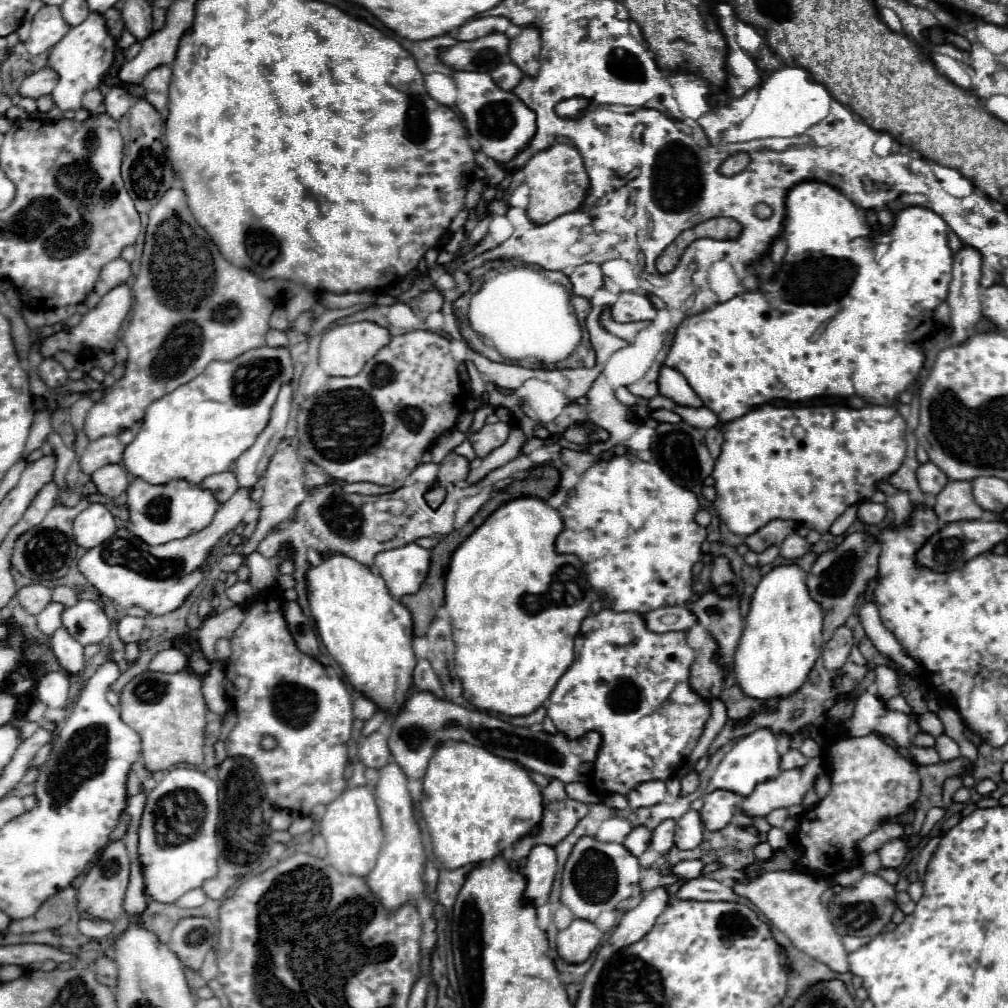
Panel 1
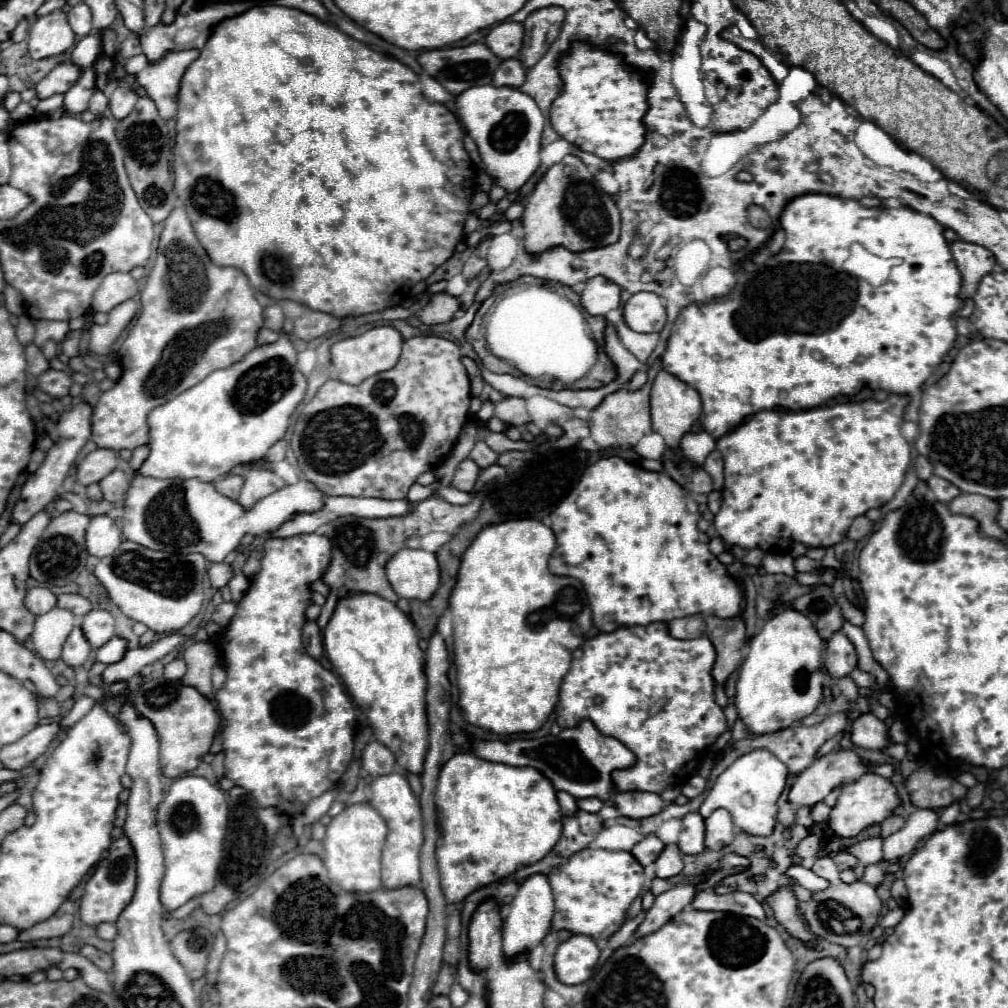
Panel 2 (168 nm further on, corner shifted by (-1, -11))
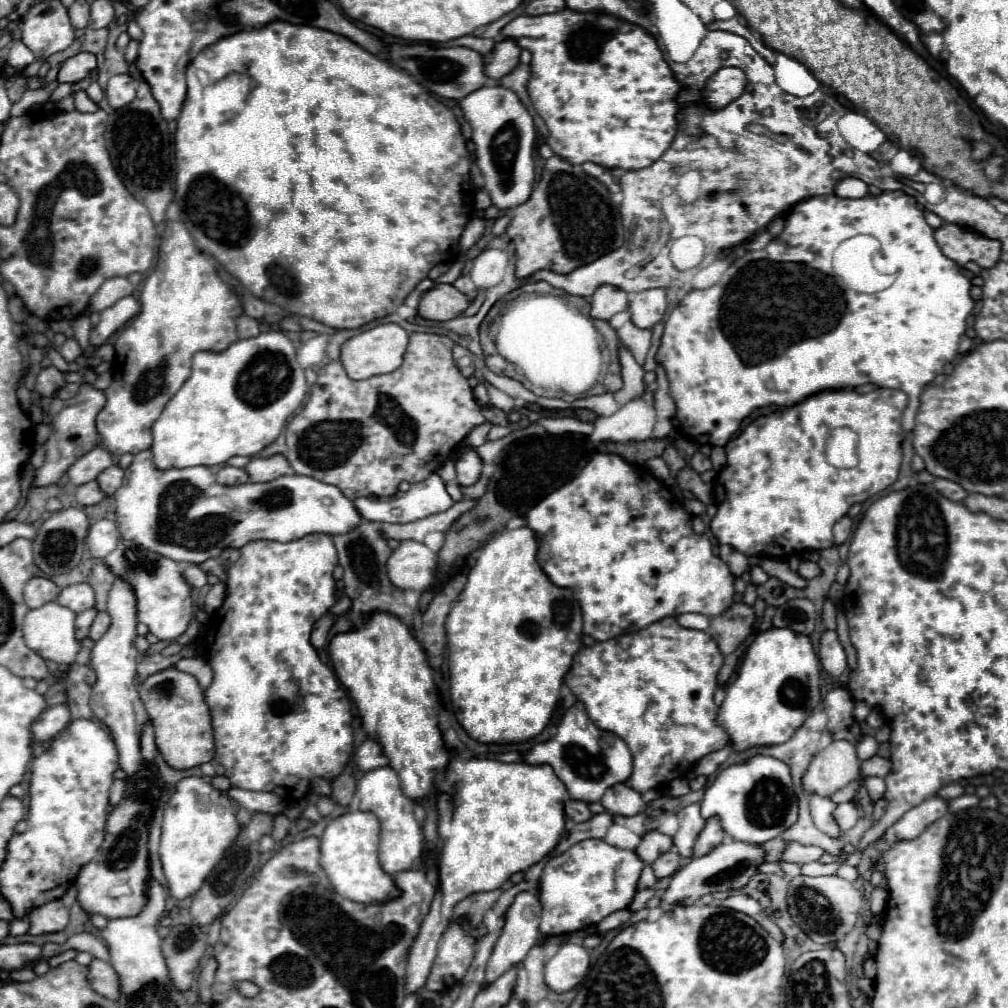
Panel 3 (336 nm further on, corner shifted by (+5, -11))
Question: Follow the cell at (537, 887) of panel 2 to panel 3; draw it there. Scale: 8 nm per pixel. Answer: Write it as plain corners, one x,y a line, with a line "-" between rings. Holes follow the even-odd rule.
523,891
515,897
513,905
507,909
505,913
505,929
487,961
487,971
485,971
485,981
483,981
483,987
491,985
497,977
501,977
501,973
505,973
509,967
521,963
525,959
525,955
529,953
529,949
539,941
539,933
537,933
537,925
539,925
539,917
541,917
541,903
539,899
529,893
529,891

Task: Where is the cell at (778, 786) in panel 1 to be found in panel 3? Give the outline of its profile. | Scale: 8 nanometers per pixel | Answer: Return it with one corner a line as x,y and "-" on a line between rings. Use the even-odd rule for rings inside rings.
833,741
817,753
803,777
807,793
821,793
831,797
847,783
859,777
861,761
857,759
855,745
849,741

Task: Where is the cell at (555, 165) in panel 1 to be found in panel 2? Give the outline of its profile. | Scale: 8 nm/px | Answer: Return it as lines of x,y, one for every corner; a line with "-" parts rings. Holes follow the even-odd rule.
565,155
557,165
549,167
525,203
521,217
525,227
525,249
529,253
543,253
551,245
563,245
571,251
603,247
615,243
619,237
619,209
611,195
607,195
591,169
575,155

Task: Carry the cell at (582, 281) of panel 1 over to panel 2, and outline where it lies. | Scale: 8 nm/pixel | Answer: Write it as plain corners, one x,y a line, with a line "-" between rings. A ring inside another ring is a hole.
597,275
585,281
585,287
581,291
581,305
589,315
605,315
607,311
619,307
619,293
619,285

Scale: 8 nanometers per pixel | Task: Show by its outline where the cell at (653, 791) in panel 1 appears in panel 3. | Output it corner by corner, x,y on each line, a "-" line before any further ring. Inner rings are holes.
617,783
609,787
601,797
601,803
613,815
637,815
647,807
641,795
635,789
627,787
625,783

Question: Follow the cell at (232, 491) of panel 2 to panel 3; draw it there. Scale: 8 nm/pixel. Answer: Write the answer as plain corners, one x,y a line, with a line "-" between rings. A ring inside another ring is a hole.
221,467
217,473
217,481
221,481
223,485
237,485
237,483
245,483
249,481
249,475
245,469
237,469
237,467

